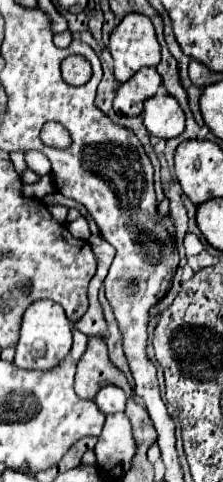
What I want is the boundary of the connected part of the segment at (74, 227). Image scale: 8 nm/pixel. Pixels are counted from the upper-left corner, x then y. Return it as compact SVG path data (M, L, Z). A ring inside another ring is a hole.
M84 217L72 221L72 223L68 225L68 229L70 229L70 233L72 233L74 237L78 237L78 239L84 239L84 241L90 239L90 229L88 229L88 223L86 223Z

